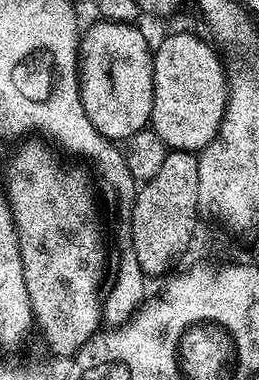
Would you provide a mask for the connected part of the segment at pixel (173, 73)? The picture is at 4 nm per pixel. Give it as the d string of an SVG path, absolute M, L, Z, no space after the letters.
M178 31L152 51L154 96L149 126L171 151L201 153L216 137L224 117L226 69L219 52L203 39Z

